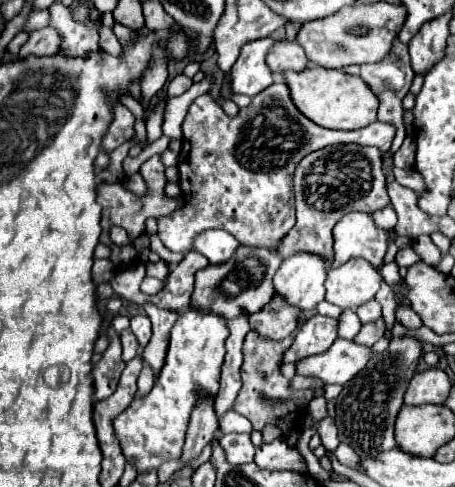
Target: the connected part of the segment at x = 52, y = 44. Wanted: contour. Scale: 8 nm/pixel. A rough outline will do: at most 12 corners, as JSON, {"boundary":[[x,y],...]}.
{"boundary":[[50,28],[30,32],[20,58],[54,56],[60,36]]}

